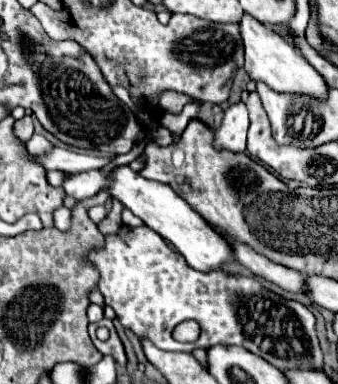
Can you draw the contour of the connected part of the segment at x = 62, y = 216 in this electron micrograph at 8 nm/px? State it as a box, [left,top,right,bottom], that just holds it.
[54,207,72,231]

